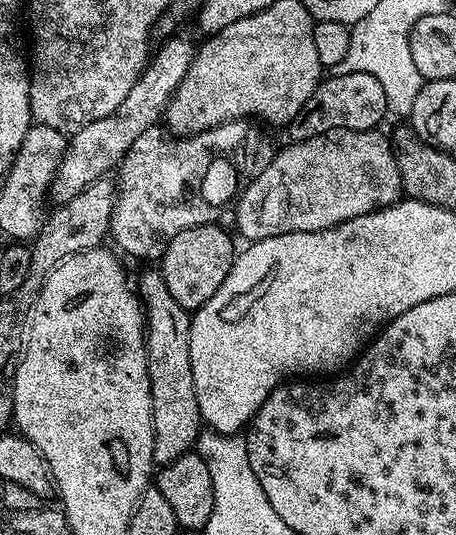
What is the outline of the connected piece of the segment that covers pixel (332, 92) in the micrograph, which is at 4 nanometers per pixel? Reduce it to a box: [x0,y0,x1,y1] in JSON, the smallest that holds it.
[286,72,388,142]

